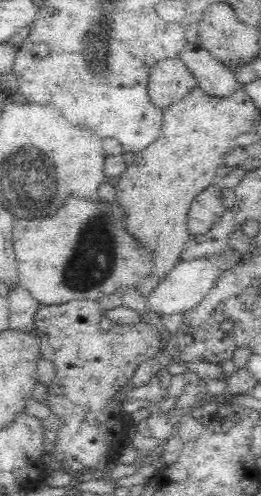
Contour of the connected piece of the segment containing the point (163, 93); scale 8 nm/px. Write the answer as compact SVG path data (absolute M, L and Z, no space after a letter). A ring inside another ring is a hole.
M166 58L154 63L149 72L148 97L154 105L166 108L198 85L186 63L176 58Z

